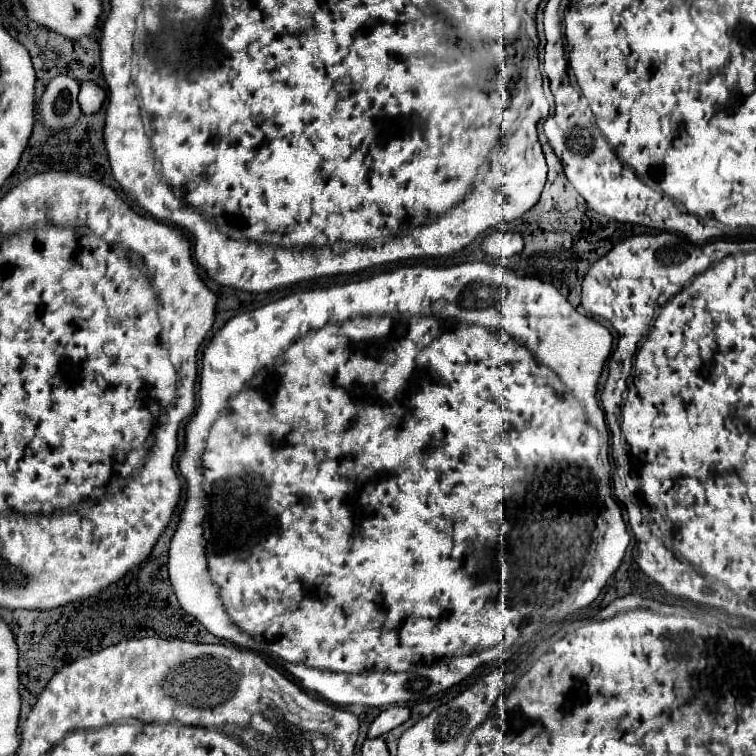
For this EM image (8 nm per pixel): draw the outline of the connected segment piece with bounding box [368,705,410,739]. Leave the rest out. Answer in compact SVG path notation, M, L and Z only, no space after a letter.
M392 705L392 707L388 707L386 711L382 711L382 713L372 721L372 725L370 725L370 729L368 729L368 737L370 737L370 739L372 739L372 737L380 737L380 735L392 731L394 727L402 725L404 721L408 721L408 717L410 717L410 709L408 709L408 707Z

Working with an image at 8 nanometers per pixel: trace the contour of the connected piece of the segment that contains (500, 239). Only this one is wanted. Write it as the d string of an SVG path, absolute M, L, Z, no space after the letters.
M498 231L482 241L482 251L494 259L506 259L524 249L524 239L518 233Z

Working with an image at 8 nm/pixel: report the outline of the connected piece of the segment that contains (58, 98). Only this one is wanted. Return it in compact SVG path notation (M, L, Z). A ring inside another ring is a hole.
M58 75L48 83L40 97L40 117L46 129L70 129L80 119L82 109L78 105L78 91L80 85L68 75Z

